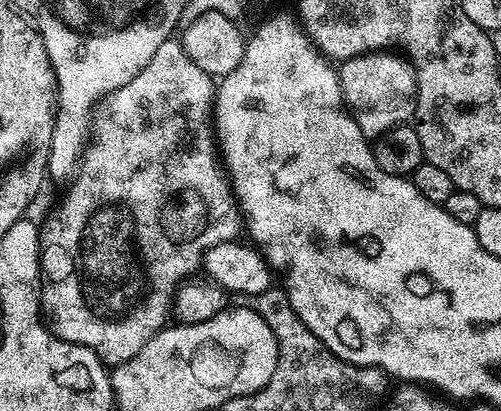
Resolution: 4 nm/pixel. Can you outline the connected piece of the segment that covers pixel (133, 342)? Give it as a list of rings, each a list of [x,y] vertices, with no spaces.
[[[171,38],[163,42],[160,50],[152,54],[152,62],[148,62],[148,66],[144,66],[144,70],[140,70],[140,74],[136,74],[132,82],[124,82],[124,86],[112,90],[103,100],[98,101],[90,117],[88,143],[82,149],[76,175],[68,184],[70,189],[59,202],[58,209],[46,221],[41,221],[38,241],[42,255],[42,314],[45,323],[58,339],[90,348],[107,366],[123,364],[128,362],[128,358],[140,354],[146,343],[158,331],[167,327],[178,285],[193,277],[197,273],[194,271],[202,268],[202,257],[206,251],[221,240],[232,240],[239,235],[237,232],[238,228],[240,232],[240,213],[228,177],[216,155],[216,133],[212,123],[215,91],[215,81],[208,74],[204,74],[204,70],[200,70],[196,62],[188,58],[177,39]]]

